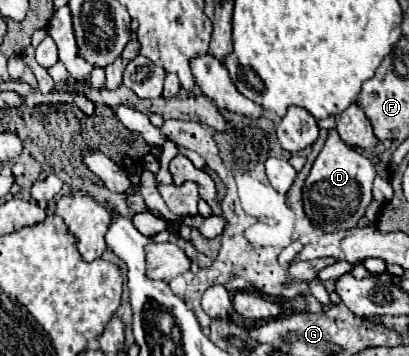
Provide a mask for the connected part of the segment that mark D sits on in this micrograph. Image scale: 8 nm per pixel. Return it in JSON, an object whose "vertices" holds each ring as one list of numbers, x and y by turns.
{"vertices":[[330,130,330,136,318,154,302,196,304,196,304,210,310,216,310,220,322,228,324,232,334,232,342,228,350,228,358,224,358,220,364,216,366,206,372,202,372,180,376,178,374,164,360,152,356,152,352,146,348,146,336,130]]}

